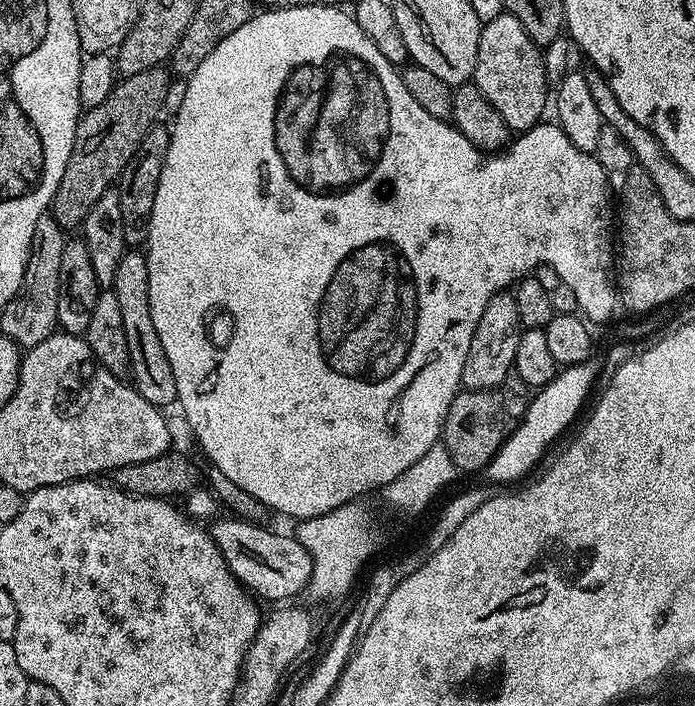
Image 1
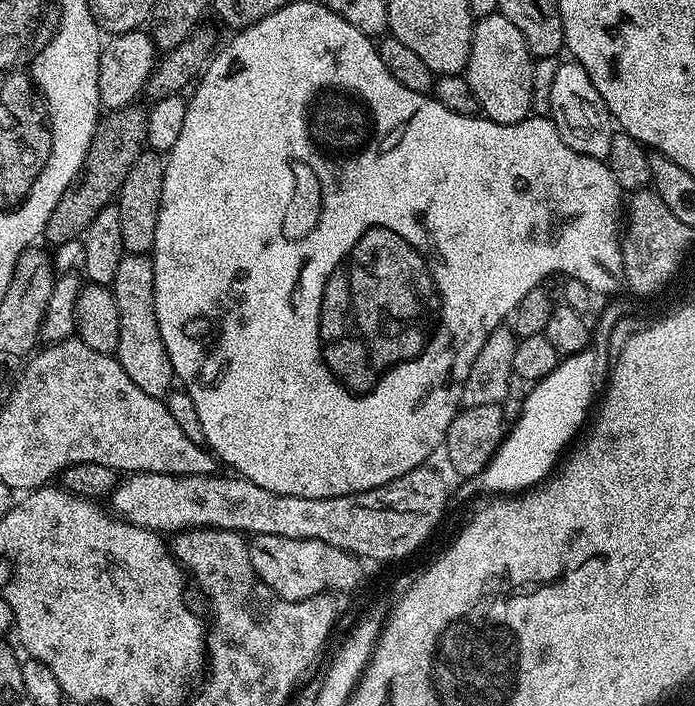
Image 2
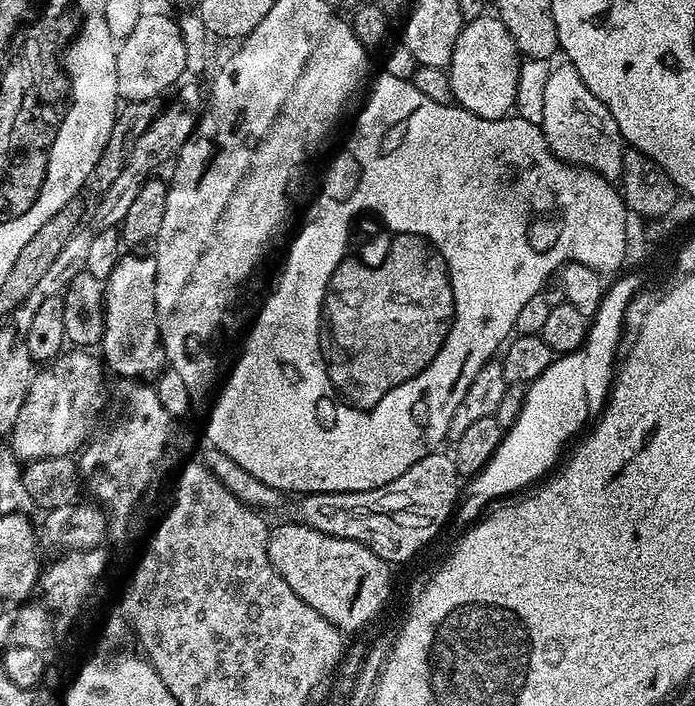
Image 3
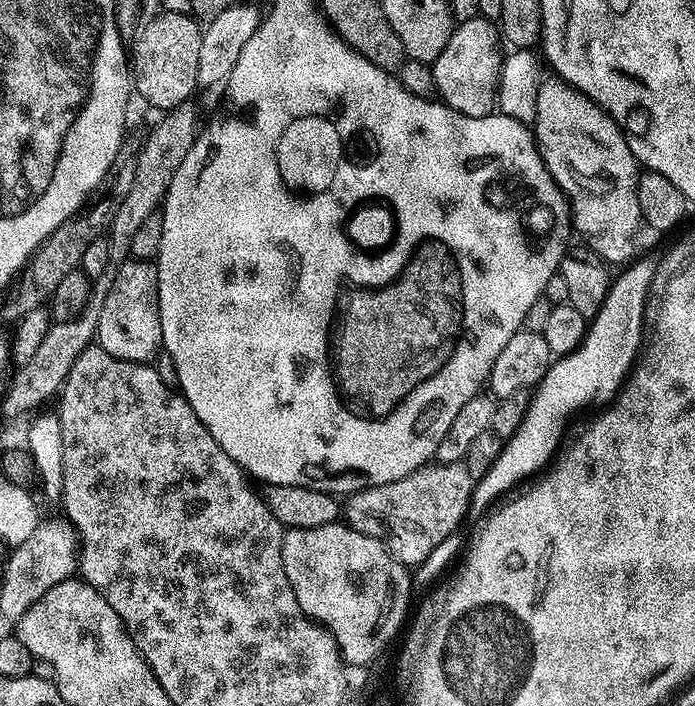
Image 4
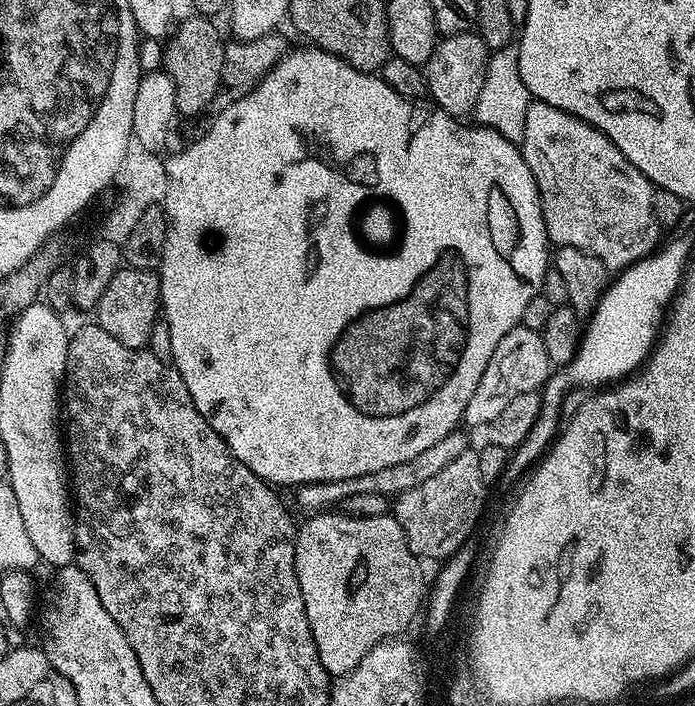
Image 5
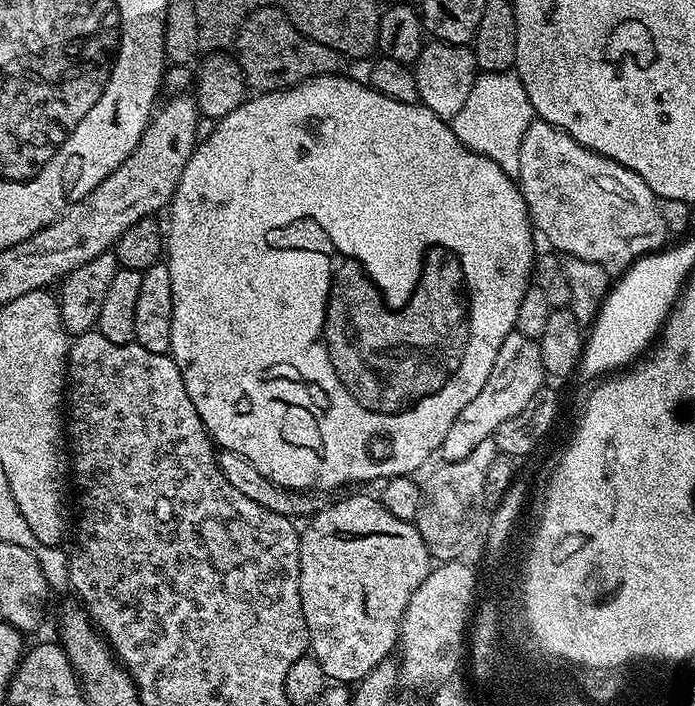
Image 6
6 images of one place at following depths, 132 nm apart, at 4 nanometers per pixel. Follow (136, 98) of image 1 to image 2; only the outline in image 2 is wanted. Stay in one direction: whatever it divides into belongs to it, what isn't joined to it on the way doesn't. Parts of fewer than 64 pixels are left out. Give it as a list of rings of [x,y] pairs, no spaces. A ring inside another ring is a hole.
[[[136,107],[118,108],[101,115],[80,173],[73,178],[70,186],[66,186],[62,198],[58,198],[58,206],[54,206],[42,233],[43,239],[48,239],[50,245],[57,246],[83,237],[90,222],[94,222],[99,212],[117,199],[122,182],[126,182],[126,174],[130,174],[130,166],[134,166],[146,148],[148,113],[144,108]]]

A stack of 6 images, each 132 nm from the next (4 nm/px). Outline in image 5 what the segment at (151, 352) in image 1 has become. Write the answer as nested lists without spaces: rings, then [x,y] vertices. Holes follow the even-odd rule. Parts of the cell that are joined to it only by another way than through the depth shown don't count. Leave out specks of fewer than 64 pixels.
[[[122,266],[116,271],[114,278],[110,278],[106,294],[102,294],[100,303],[94,309],[94,320],[102,330],[106,330],[106,334],[118,338],[122,346],[147,349],[151,331],[161,312],[159,275],[153,270]]]

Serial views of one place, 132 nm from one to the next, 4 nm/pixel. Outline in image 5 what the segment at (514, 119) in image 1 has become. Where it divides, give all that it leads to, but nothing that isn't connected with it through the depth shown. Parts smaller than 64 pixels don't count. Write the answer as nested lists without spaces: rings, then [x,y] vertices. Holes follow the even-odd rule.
[[[475,31],[459,32],[456,36],[444,36],[426,65],[428,96],[431,103],[446,114],[468,118],[476,111],[478,94],[482,91],[482,78],[486,78],[486,66],[490,49]]]

